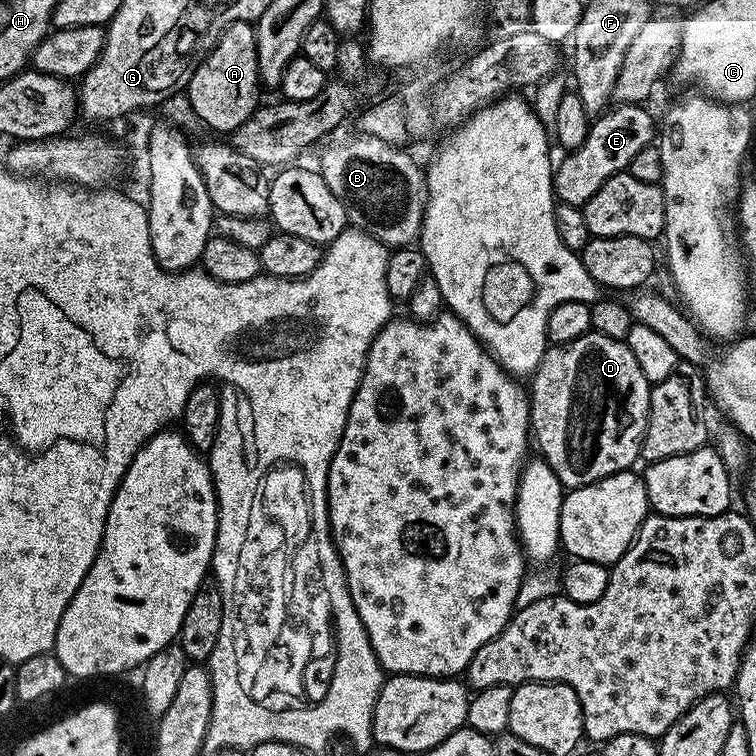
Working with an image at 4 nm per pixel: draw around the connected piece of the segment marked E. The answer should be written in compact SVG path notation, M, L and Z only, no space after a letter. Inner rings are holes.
M617 103L589 123L586 142L571 149L565 155L568 157L561 164L559 161L552 173L552 191L561 205L582 206L590 202L608 180L615 180L617 174L628 170L643 148L653 143L658 124L652 121L646 109L639 104Z

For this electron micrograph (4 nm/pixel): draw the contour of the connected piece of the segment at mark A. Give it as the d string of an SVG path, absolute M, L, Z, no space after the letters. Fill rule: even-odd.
M247 20L234 22L220 35L220 41L200 63L198 70L194 70L186 89L188 104L192 107L193 114L206 127L231 134L254 115L261 103L260 92L262 93L262 85L258 70L255 27Z

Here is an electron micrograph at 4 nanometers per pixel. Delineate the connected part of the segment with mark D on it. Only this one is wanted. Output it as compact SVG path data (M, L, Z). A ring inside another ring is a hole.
M591 331L582 338L574 338L569 344L549 347L532 373L530 383L530 432L535 447L536 444L540 447L539 455L545 464L557 463L556 419L560 419L558 475L565 489L581 488L610 474L629 471L635 465L632 463L641 459L640 444L648 425L652 389L625 341Z

